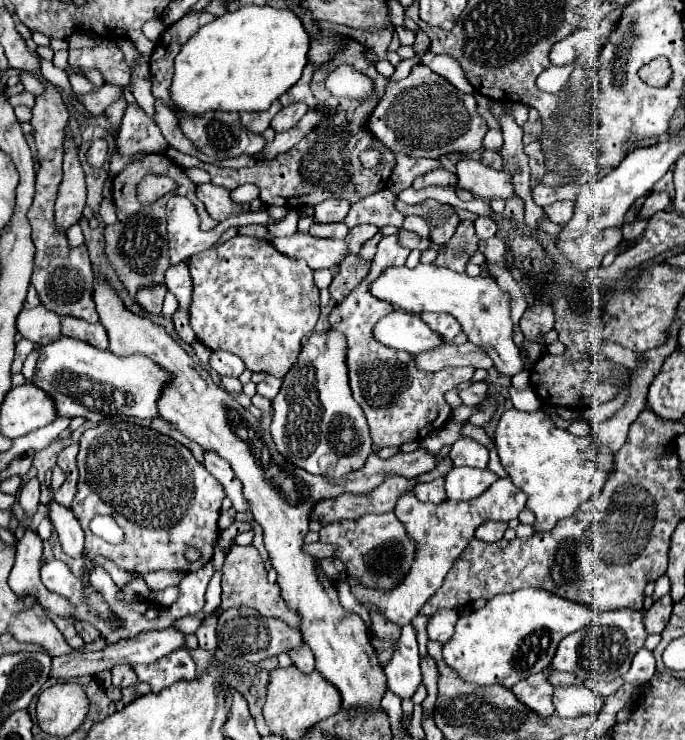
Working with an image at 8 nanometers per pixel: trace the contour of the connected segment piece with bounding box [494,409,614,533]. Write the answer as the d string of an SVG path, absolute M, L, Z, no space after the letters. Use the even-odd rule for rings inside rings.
M504 411L494 433L494 443L500 463L508 471L512 483L528 495L526 509L536 515L536 533L550 531L560 519L570 517L578 505L600 491L614 473L614 457L610 449L594 451L592 435L576 437L566 429L556 427L542 411Z

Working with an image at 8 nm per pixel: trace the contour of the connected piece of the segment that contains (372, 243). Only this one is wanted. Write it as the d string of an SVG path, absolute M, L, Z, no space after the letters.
M377 233L374 237L366 241L360 249L358 255L366 261L372 260L375 256L377 245L382 237L383 235L381 233Z

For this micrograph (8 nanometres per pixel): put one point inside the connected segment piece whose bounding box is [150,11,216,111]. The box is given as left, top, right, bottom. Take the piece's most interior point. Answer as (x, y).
(168, 46)

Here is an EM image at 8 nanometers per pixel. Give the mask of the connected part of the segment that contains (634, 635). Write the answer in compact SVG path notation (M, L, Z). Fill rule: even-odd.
M628 607L602 613L600 625L592 623L592 627L576 631L560 641L558 651L552 659L552 667L556 671L574 673L578 683L594 679L612 681L616 677L622 677L630 669L632 657L640 647L644 647L644 641L648 637L644 627L644 615L646 609L628 609Z

